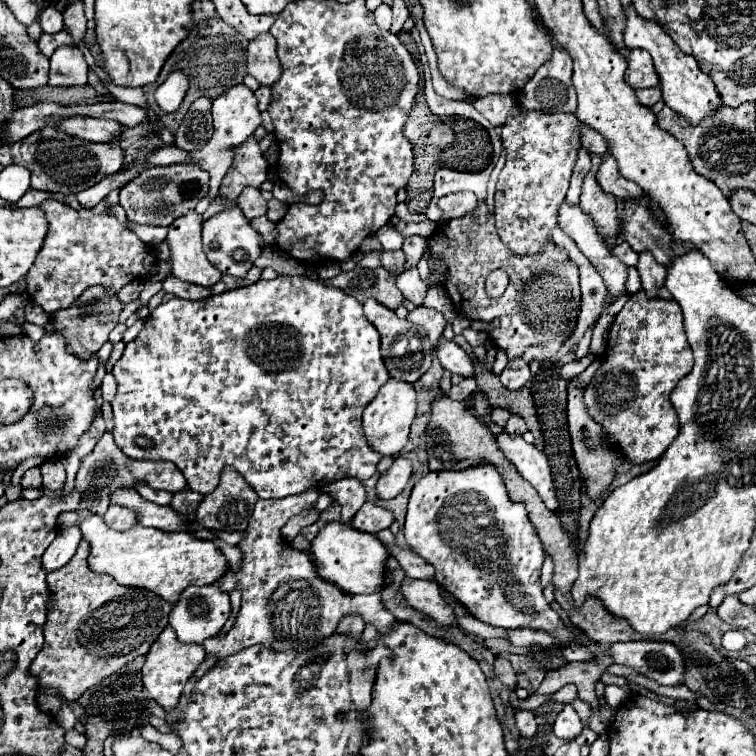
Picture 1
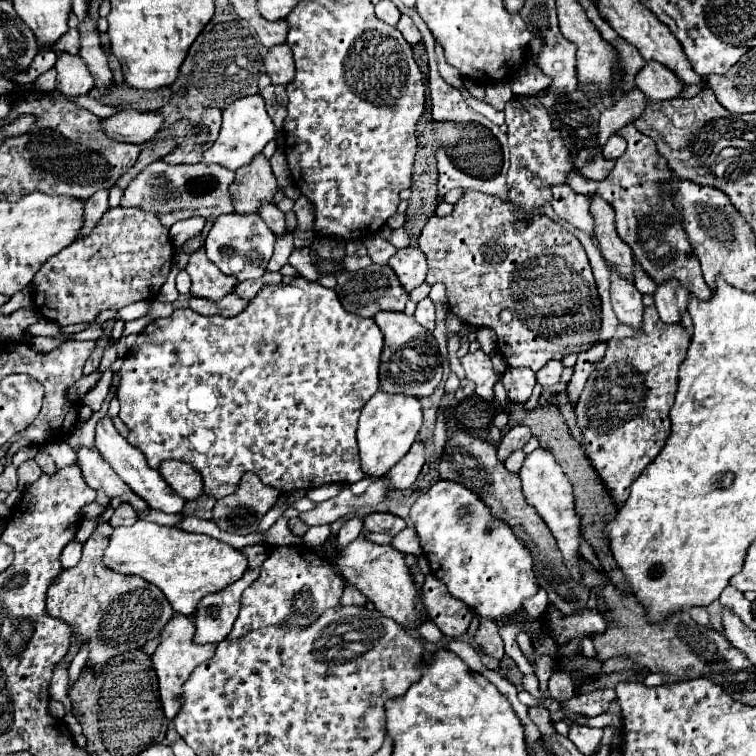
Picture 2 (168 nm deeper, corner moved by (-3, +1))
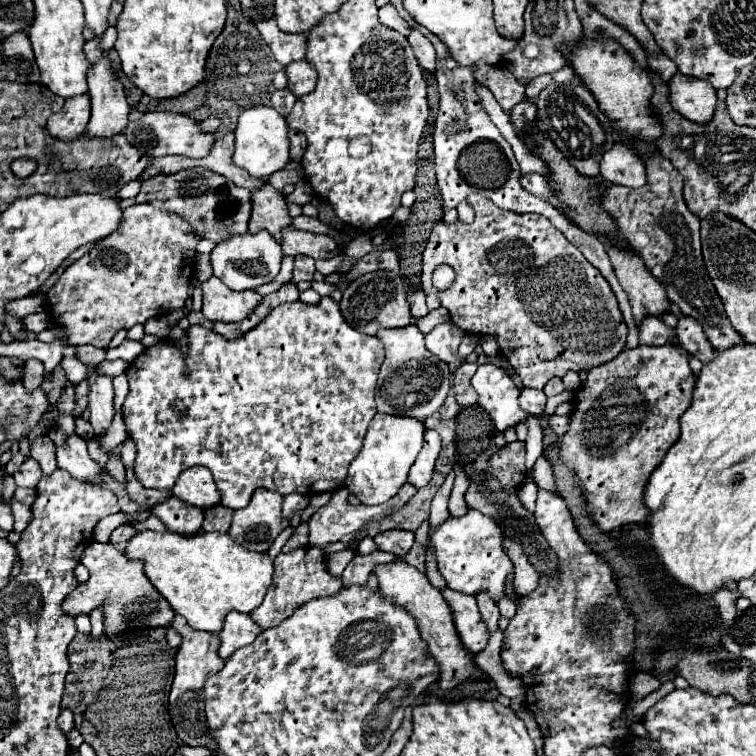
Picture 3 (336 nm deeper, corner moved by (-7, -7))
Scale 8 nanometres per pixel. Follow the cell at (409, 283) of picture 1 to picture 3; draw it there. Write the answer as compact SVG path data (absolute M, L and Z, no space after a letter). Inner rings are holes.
M442 323L426 335L426 349L440 361L448 363L450 371L454 373L466 361L466 357L458 355L458 345L462 337L464 337L462 329L454 327L452 323Z

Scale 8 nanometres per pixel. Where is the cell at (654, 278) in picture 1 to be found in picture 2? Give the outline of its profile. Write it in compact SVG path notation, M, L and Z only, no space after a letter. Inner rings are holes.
M668 279L660 285L656 285L654 305L660 313L660 319L664 323L678 323L680 315L686 311L688 295L690 293L676 279Z

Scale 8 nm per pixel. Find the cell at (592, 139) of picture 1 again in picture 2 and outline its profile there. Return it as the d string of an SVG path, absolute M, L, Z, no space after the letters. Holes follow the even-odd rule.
M612 135L608 139L608 147L602 149L604 159L618 159L626 151L626 139L620 135Z

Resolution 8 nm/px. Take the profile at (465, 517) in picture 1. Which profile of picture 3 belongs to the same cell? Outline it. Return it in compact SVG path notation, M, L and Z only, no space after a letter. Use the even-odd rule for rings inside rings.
M468 509L468 513L460 519L450 517L446 523L434 529L432 543L436 549L438 571L452 591L462 591L466 595L488 591L494 601L504 595L504 583L514 571L514 565L502 549L502 531L490 517L474 509Z

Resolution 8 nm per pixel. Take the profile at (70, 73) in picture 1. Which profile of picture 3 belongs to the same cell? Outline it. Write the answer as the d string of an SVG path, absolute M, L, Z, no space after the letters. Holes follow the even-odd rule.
M88 95L72 97L66 99L64 107L48 119L46 131L56 139L72 141L82 135L82 131L88 125L88 119L90 119L90 97Z

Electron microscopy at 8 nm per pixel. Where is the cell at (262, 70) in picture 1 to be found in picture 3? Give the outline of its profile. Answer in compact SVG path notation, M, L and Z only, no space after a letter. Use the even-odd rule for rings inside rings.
M308 61L290 63L290 67L286 67L286 73L288 73L288 89L294 91L294 95L302 97L316 89L318 73L316 67L312 67L312 63Z

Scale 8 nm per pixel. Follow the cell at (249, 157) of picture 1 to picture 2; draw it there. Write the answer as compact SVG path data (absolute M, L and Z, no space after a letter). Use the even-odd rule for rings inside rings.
M258 153L252 163L236 171L236 179L230 185L232 205L236 213L256 213L260 201L272 201L278 191L276 177L272 173L270 161Z

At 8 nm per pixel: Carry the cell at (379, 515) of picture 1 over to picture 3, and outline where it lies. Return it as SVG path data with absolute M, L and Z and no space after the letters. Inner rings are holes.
M392 529L392 531L380 533L374 541L376 541L378 549L390 551L398 557L404 557L410 551L410 547L414 545L414 533L412 531L402 531L402 529Z

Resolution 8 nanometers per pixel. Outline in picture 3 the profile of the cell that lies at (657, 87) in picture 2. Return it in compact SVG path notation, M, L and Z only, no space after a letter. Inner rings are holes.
M676 73L670 81L670 101L678 113L694 123L710 123L716 109L716 89L702 79Z

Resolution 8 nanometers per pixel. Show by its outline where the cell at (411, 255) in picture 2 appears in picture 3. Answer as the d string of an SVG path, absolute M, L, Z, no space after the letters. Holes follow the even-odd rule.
M412 289L410 297L408 297L408 303L410 303L410 313L412 313L414 319L426 317L430 313L430 309L426 307L426 295L424 295L422 289Z

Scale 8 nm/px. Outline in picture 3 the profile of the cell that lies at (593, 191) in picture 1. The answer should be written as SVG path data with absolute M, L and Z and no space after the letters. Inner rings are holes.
M606 243L610 261L618 275L622 289L628 293L636 323L640 325L646 317L662 317L670 311L670 301L664 285L654 279L654 275L646 269L644 261L636 255L622 255L622 251L614 251L610 243Z

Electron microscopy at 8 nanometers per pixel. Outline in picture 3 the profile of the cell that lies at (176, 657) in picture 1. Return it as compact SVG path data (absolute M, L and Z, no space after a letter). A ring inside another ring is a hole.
M176 615L172 621L172 627L182 635L182 645L178 649L176 655L176 677L170 689L170 717L172 717L172 725L178 733L178 737L184 741L184 745L190 747L206 747L206 749L214 749L218 747L216 741L210 735L208 723L206 723L206 711L204 711L204 697L202 697L202 687L204 681L218 673L224 667L224 661L218 657L218 635L214 633L206 633L206 631L196 631L192 629L186 619L182 619L182 615Z

